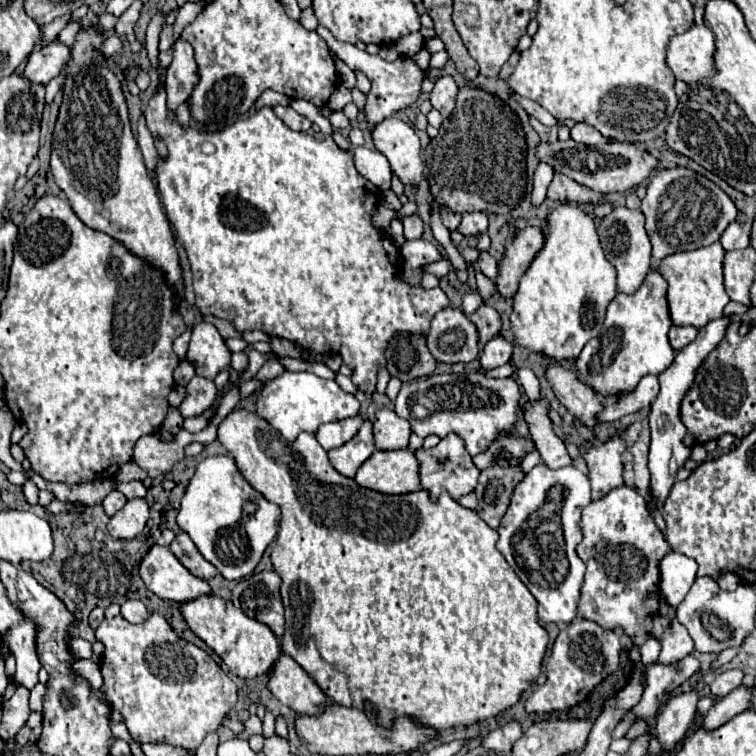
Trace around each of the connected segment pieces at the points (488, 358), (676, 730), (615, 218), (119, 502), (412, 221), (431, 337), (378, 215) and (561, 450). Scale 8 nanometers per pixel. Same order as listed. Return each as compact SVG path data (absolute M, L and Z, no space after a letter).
M498 335L484 345L480 353L480 365L482 369L494 369L508 363L510 357L512 357L512 345L502 335Z
M704 681L698 683L696 689L690 693L682 693L678 697L672 697L668 705L662 709L656 725L656 737L664 751L672 751L686 735L694 715L696 715L696 703L698 703L698 689L704 687Z
M616 207L610 215L606 215L600 221L598 227L600 245L604 249L606 259L616 267L618 271L618 291L620 293L634 293L644 277L650 271L650 239L644 229L644 215L640 209L628 209L628 207Z
M112 491L112 493L108 493L108 497L102 501L102 507L104 507L104 511L106 511L106 515L108 517L112 517L118 509L122 509L124 505L126 505L126 497L124 497L124 493L120 493L120 491Z
M416 213L410 215L410 217L404 217L402 223L404 223L404 237L406 239L420 239L422 237L424 225L422 225L422 219Z
M452 307L436 313L426 341L434 359L450 365L468 363L480 353L476 325L460 309Z
M380 205L380 207L374 211L372 223L374 223L374 227L378 227L378 229L388 229L390 223L392 223L392 219L396 219L396 217L398 217L398 211L392 211L392 209L386 209L386 207Z
M540 397L538 401L522 403L524 421L526 421L530 437L536 443L536 449L542 457L542 463L548 465L550 469L558 469L558 467L570 465L572 459L566 451L564 441L554 433L548 413L550 413L550 401L546 397Z

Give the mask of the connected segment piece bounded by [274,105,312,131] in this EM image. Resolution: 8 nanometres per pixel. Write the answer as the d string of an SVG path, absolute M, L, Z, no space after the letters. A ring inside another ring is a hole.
M276 105L274 107L274 113L278 115L278 119L282 119L290 129L294 131L308 131L312 127L312 121L308 121L304 115L296 113L290 105L284 107L284 105Z

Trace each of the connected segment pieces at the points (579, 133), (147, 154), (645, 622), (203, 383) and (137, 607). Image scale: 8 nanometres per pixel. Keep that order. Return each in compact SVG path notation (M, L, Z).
M576 123L570 129L570 135L574 141L584 143L584 145L598 145L598 143L610 143L610 137L604 137L600 131L596 131L592 125L588 123Z
M140 115L138 119L138 145L140 145L140 151L142 151L142 157L144 157L144 163L150 171L150 177L154 179L156 183L156 149L154 149L154 139L152 139L152 133L148 133L148 127L146 127L146 121L144 121L144 115Z
M622 485L618 489L612 489L606 497L592 501L582 511L582 535L584 539L576 547L578 557L586 563L586 577L582 587L582 597L578 601L578 617L598 623L604 629L616 629L620 627L636 645L642 645L648 637L662 637L662 651L658 657L658 663L672 665L686 655L692 653L694 643L688 631L682 623L678 623L674 609L664 601L660 595L658 583L660 583L660 559L670 553L670 545L666 543L664 535L654 523L654 517L648 511L646 499L640 497L634 489Z
M192 377L188 383L188 395L180 405L182 417L198 417L202 415L214 401L216 397L216 385L210 379L204 377Z
M130 599L130 601L122 603L122 617L124 617L126 621L130 621L130 623L144 623L144 621L150 617L150 613L148 613L148 609L144 607L142 601Z

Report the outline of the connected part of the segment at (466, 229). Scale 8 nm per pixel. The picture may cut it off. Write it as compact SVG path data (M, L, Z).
M474 211L474 213L464 213L462 215L462 221L460 221L456 231L460 231L464 237L470 237L470 235L484 233L486 229L488 229L488 215L480 213L480 211Z

